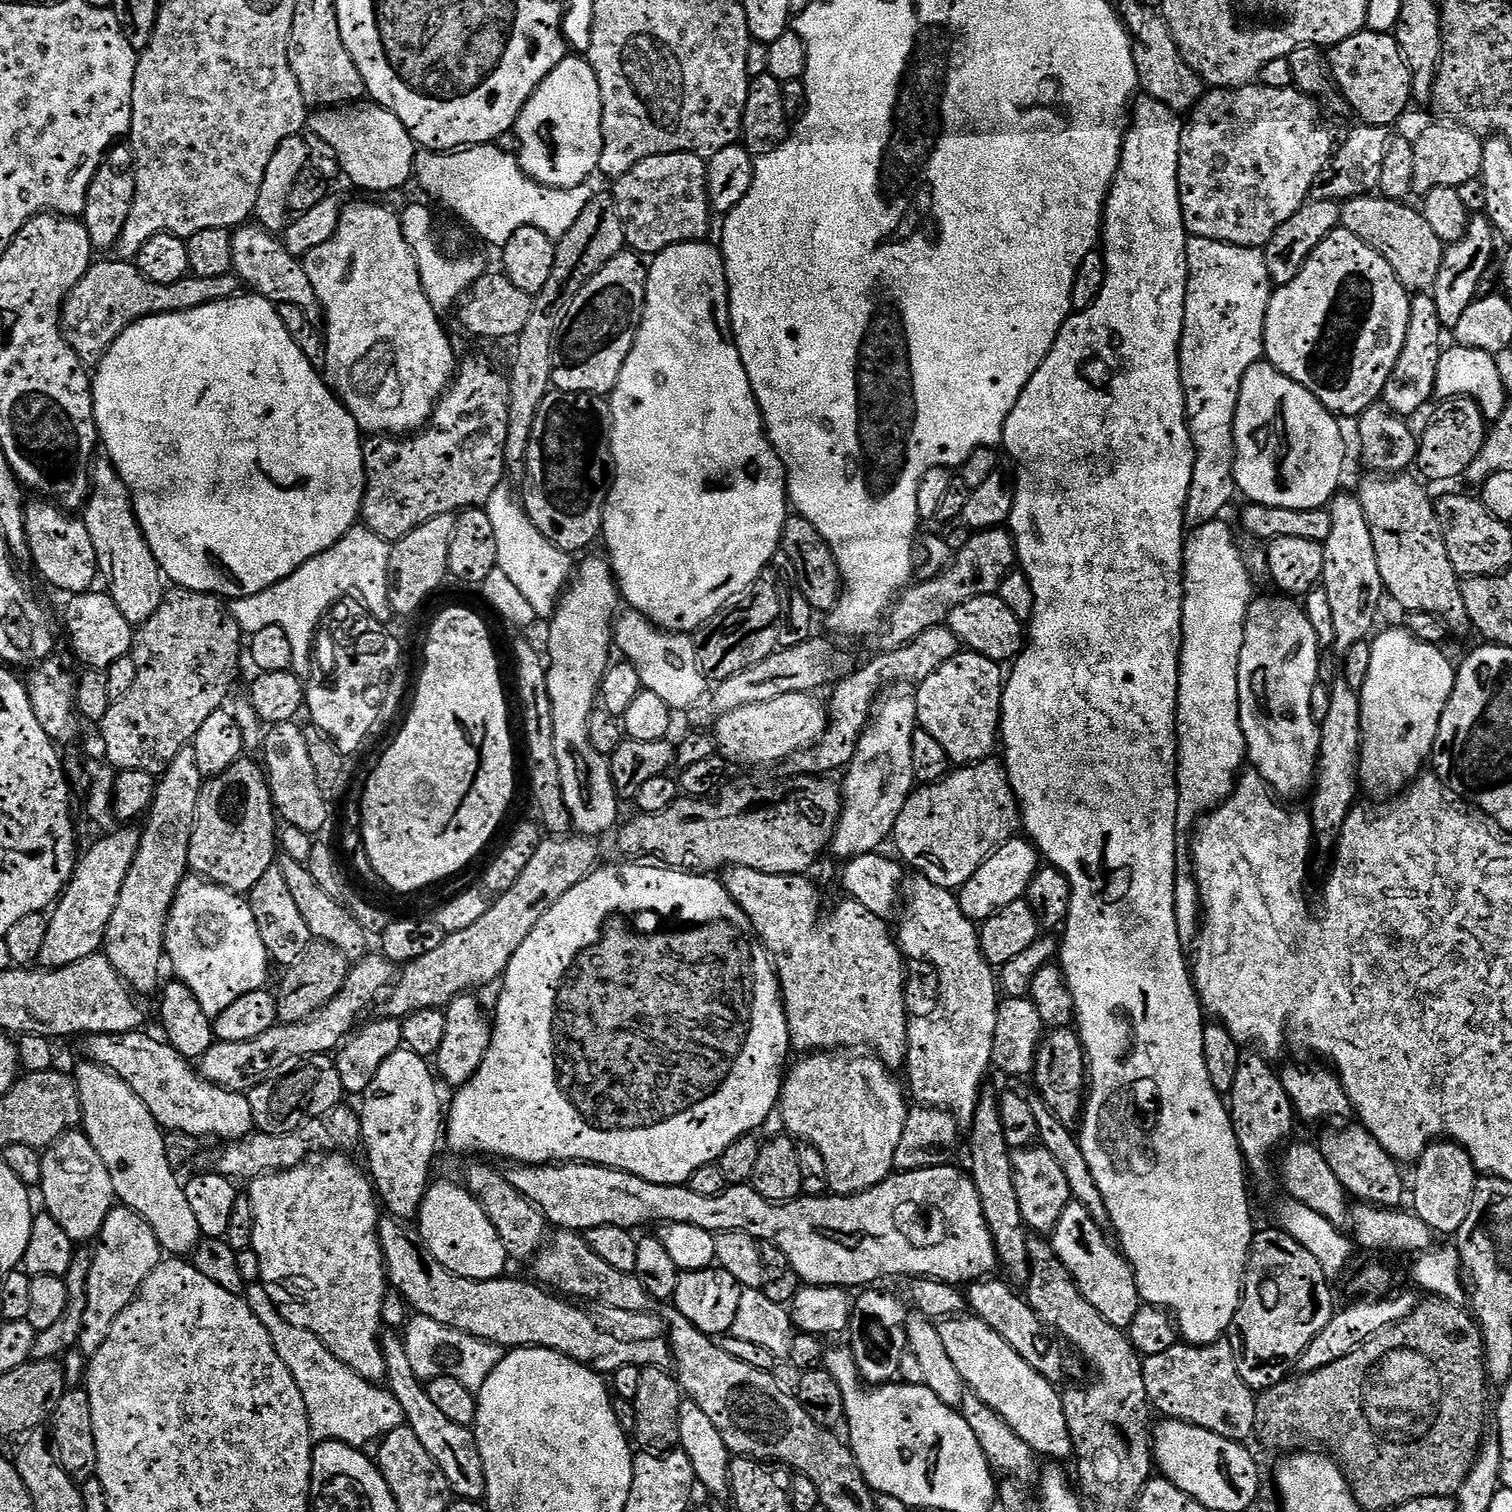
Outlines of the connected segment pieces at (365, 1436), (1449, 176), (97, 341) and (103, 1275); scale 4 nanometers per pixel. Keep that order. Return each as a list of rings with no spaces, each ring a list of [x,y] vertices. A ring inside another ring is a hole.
[[[263,1284],[247,1285],[246,1299],[250,1310],[254,1310],[262,1326],[266,1326],[274,1342],[274,1350],[278,1350],[278,1358],[282,1358],[290,1374],[294,1374],[294,1382],[298,1382],[298,1390],[302,1390],[302,1398],[306,1402],[312,1435],[317,1441],[341,1440],[353,1448],[363,1449],[364,1444],[371,1440],[379,1441],[401,1427],[402,1413],[396,1395],[379,1383],[363,1380],[357,1372],[350,1370],[350,1366],[334,1358],[329,1348],[318,1336],[310,1334],[310,1330],[302,1330],[286,1322],[276,1303],[264,1293]]]
[[[1455,122],[1432,124],[1420,137],[1414,140],[1414,186],[1413,193],[1423,198],[1438,186],[1460,188],[1466,182],[1478,180],[1482,170],[1484,140],[1469,128]]]
[[[113,258],[97,259],[86,270],[86,274],[74,286],[66,298],[62,313],[62,331],[68,344],[80,355],[85,365],[95,366],[110,350],[110,346],[129,328],[147,316],[157,316],[167,312],[185,312],[210,302],[228,300],[241,291],[242,281],[239,276],[229,274],[222,278],[198,278],[191,274],[182,277],[178,282],[163,284],[143,276],[135,263]]]
[[[114,1206],[110,1210],[110,1214],[106,1214],[106,1218],[102,1222],[102,1230],[94,1244],[90,1278],[86,1282],[86,1294],[84,1295],[86,1314],[82,1314],[82,1330],[78,1348],[85,1357],[91,1358],[98,1350],[102,1350],[102,1342],[106,1342],[106,1338],[110,1334],[110,1326],[114,1326],[118,1314],[122,1314],[122,1310],[126,1310],[126,1306],[130,1306],[136,1299],[146,1278],[160,1264],[161,1259],[162,1249],[158,1238],[154,1234],[154,1230],[150,1230],[150,1222],[146,1222],[146,1218],[142,1218],[142,1214],[123,1206]]]

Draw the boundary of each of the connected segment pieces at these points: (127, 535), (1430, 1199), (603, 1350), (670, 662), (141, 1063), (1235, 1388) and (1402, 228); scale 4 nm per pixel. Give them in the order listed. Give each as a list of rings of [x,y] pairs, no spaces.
[[[100,459],[92,465],[92,487],[88,503],[82,509],[82,519],[86,530],[90,530],[90,539],[94,541],[96,567],[102,580],[108,583],[108,597],[114,606],[118,606],[118,611],[125,616],[126,622],[139,626],[152,617],[158,606],[162,606],[166,577],[146,542],[144,531],[140,529],[131,490],[126,482],[122,482],[112,461]]]
[[[1433,1141],[1417,1160],[1416,1178],[1414,1180],[1414,1206],[1413,1211],[1426,1222],[1427,1226],[1436,1234],[1453,1235],[1465,1222],[1473,1206],[1473,1198],[1476,1193],[1476,1183],[1480,1179],[1473,1164],[1469,1152],[1457,1144],[1456,1141]]]
[[[395,1218],[381,1219],[380,1245],[384,1251],[384,1267],[388,1269],[391,1287],[404,1295],[404,1301],[413,1313],[430,1318],[442,1326],[462,1330],[479,1340],[488,1340],[491,1344],[498,1344],[505,1350],[549,1348],[601,1374],[616,1372],[619,1368],[668,1370],[673,1367],[672,1346],[664,1336],[646,1338],[645,1341],[625,1340],[623,1336],[605,1327],[601,1321],[600,1325],[590,1313],[583,1312],[580,1309],[583,1307],[579,1303],[569,1302],[556,1294],[549,1294],[539,1283],[531,1279],[530,1281],[511,1280],[511,1275],[505,1274],[497,1280],[471,1280],[446,1270],[446,1266],[442,1266],[442,1262],[438,1262],[438,1258],[430,1254],[430,1250],[424,1245],[424,1239],[411,1223]]]
[[[624,610],[615,617],[614,648],[617,653],[624,655],[621,657],[632,664],[634,670],[638,670],[644,691],[658,694],[658,698],[662,698],[668,708],[684,708],[688,704],[688,696],[703,697],[709,691],[709,681],[696,661],[693,637],[679,632],[665,632],[647,620],[641,612]]]
[[[147,1031],[122,1034],[89,1035],[89,1061],[95,1062],[122,1078],[146,1102],[146,1110],[154,1114],[160,1127],[197,1138],[217,1136],[223,1142],[240,1140],[253,1131],[252,1111],[247,1095],[219,1088],[203,1079],[195,1067],[163,1039],[147,1036]]]
[[[1225,1338],[1215,1340],[1212,1344],[1190,1344],[1177,1342],[1170,1350],[1162,1354],[1145,1356],[1142,1360],[1144,1369],[1142,1378],[1146,1382],[1146,1394],[1149,1405],[1161,1413],[1161,1417],[1169,1420],[1185,1420],[1188,1424],[1202,1426],[1202,1430],[1210,1430],[1214,1434],[1222,1434],[1222,1438],[1230,1438],[1241,1442],[1247,1441],[1255,1433],[1254,1414],[1256,1413],[1256,1396],[1246,1382],[1242,1382],[1242,1374],[1238,1374],[1238,1366],[1234,1358],[1234,1350]]]
[[[1379,194],[1355,196],[1354,199],[1345,200],[1340,204],[1340,227],[1362,238],[1362,242],[1366,242],[1374,250],[1378,250],[1378,254],[1382,254],[1382,258],[1390,262],[1390,270],[1394,270],[1398,282],[1402,282],[1402,286],[1407,288],[1409,293],[1428,294],[1435,289],[1438,270],[1442,270],[1446,245],[1438,238],[1438,234],[1434,234],[1434,229],[1431,228],[1430,222],[1426,222],[1423,211],[1416,209],[1415,212],[1414,209],[1407,208],[1408,206],[1398,200],[1386,200]]]

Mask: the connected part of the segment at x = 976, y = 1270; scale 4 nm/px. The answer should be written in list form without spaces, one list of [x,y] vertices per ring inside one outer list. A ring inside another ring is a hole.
[[[557,1162],[554,1164],[516,1164],[509,1167],[506,1175],[510,1186],[514,1186],[514,1190],[518,1190],[522,1196],[527,1198],[531,1204],[539,1208],[544,1219],[549,1225],[555,1226],[560,1230],[569,1232],[579,1232],[581,1234],[588,1232],[591,1228],[598,1226],[618,1226],[629,1230],[636,1230],[639,1224],[648,1224],[651,1220],[660,1220],[661,1225],[665,1224],[685,1224],[686,1226],[698,1226],[702,1230],[711,1232],[745,1232],[756,1239],[757,1242],[767,1242],[778,1246],[778,1250],[782,1250],[782,1254],[786,1254],[786,1258],[790,1258],[790,1266],[794,1266],[794,1270],[798,1274],[798,1278],[804,1284],[813,1284],[814,1286],[834,1286],[835,1288],[843,1288],[845,1290],[859,1289],[861,1286],[872,1286],[877,1282],[884,1282],[887,1276],[908,1276],[907,1278],[919,1278],[921,1276],[931,1276],[934,1280],[941,1280],[947,1284],[963,1285],[965,1282],[971,1282],[977,1278],[987,1277],[989,1274],[995,1273],[998,1268],[998,1253],[996,1251],[996,1242],[993,1240],[990,1230],[988,1229],[988,1217],[984,1215],[984,1206],[980,1201],[980,1192],[976,1189],[971,1175],[967,1171],[959,1172],[956,1166],[952,1164],[943,1164],[937,1168],[927,1168],[926,1170],[914,1170],[913,1172],[896,1172],[893,1175],[887,1176],[882,1182],[878,1182],[878,1186],[874,1186],[865,1192],[859,1192],[853,1196],[837,1196],[835,1194],[825,1194],[822,1196],[805,1196],[788,1201],[787,1204],[773,1204],[772,1201],[762,1198],[762,1194],[758,1194],[751,1183],[734,1184],[724,1189],[722,1194],[717,1196],[707,1196],[706,1194],[694,1194],[694,1190],[690,1190],[682,1184],[655,1184],[654,1182],[646,1182],[642,1178],[638,1178],[629,1172],[623,1172],[617,1168],[607,1168],[601,1164],[581,1164],[579,1162]]]

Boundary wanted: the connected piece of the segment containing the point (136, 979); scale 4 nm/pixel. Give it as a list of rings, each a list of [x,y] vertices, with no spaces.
[[[191,746],[174,754],[159,777],[156,797],[142,824],[138,854],[134,854],[130,874],[126,874],[126,882],[122,882],[122,894],[118,894],[118,906],[114,906],[110,926],[106,926],[102,954],[136,994],[155,993],[161,983],[160,963],[163,965],[166,960],[164,931],[168,911],[172,909],[178,886],[190,872],[190,838],[196,821],[198,794],[205,779],[198,770],[198,762],[194,762]]]

